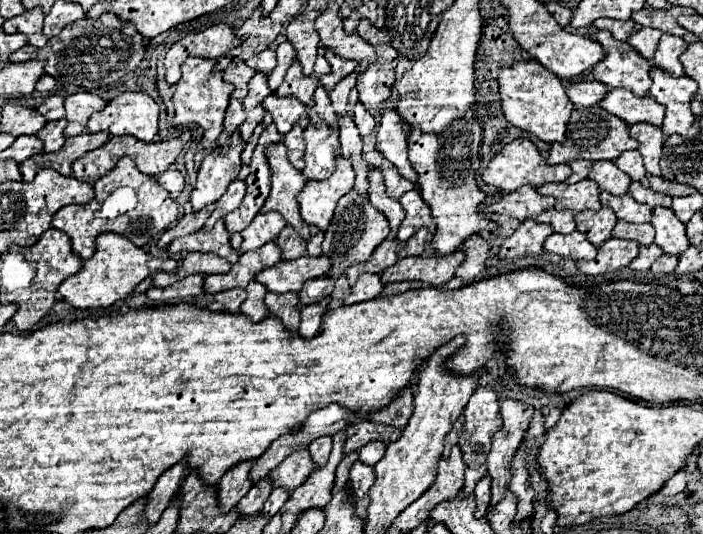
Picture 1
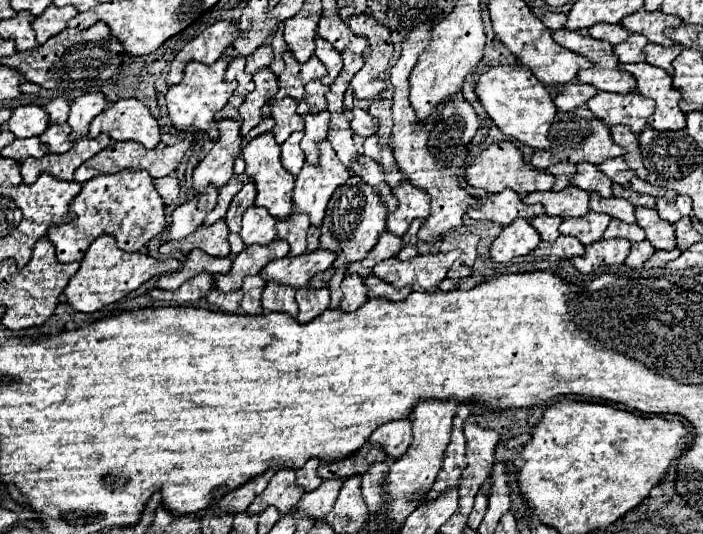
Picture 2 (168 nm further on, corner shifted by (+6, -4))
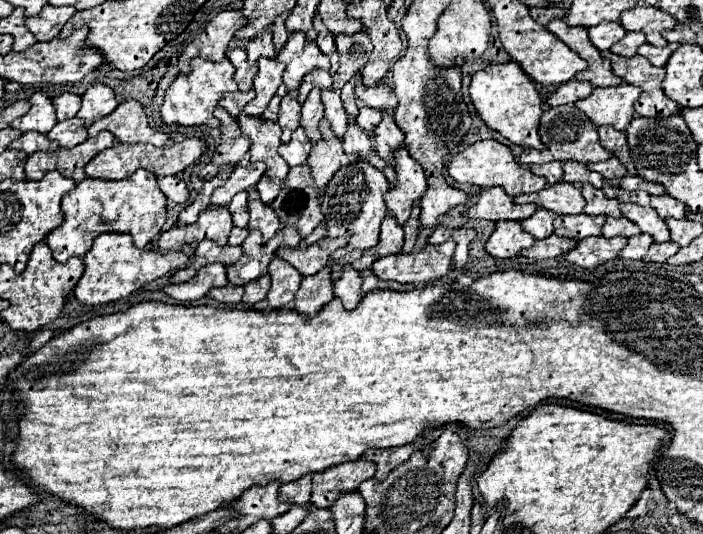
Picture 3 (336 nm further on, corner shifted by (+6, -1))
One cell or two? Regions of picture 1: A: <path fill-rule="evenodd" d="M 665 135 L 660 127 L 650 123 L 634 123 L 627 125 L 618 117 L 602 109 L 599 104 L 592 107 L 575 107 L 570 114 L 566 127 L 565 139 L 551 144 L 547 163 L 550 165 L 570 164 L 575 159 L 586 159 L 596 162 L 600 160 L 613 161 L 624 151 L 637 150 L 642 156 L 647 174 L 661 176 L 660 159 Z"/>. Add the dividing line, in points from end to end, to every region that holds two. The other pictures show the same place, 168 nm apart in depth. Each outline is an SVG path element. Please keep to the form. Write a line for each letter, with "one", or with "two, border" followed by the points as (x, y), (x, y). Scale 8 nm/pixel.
A: two, border (629, 126), (628, 133), (637, 142), (637, 149)

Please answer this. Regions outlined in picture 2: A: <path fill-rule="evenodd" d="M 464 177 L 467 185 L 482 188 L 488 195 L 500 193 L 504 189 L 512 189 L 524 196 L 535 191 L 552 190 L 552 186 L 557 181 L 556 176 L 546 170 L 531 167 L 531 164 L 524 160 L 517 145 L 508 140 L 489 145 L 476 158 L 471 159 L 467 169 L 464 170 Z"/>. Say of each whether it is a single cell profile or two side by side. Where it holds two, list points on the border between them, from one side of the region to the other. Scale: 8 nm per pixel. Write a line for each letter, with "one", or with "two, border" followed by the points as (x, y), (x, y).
A: one

